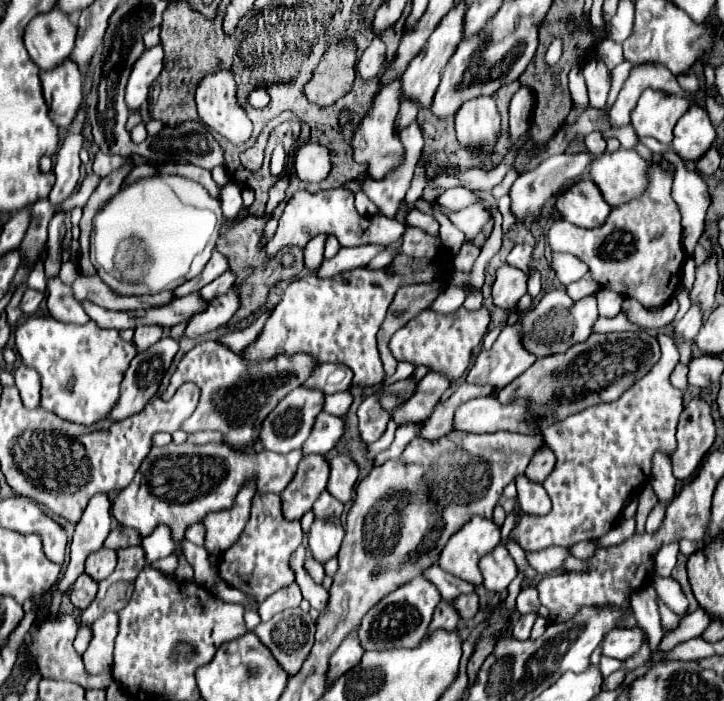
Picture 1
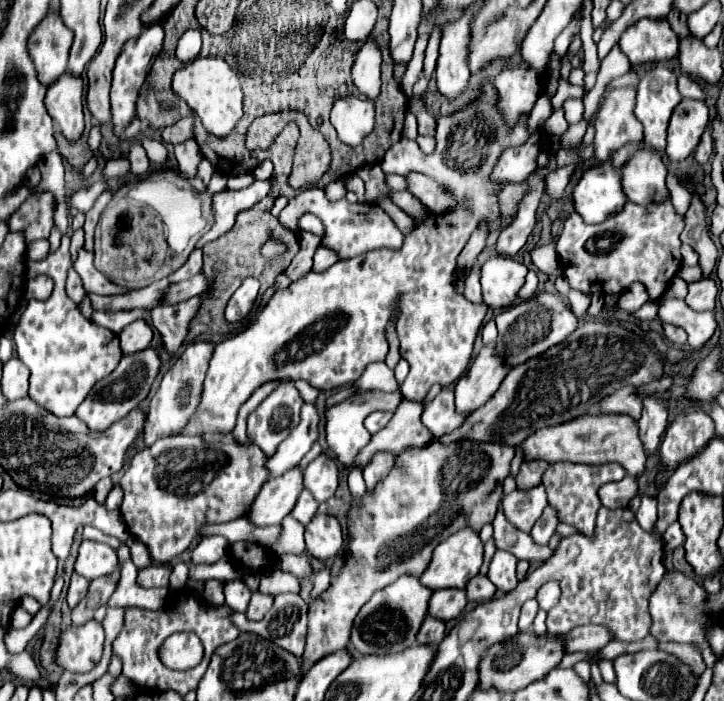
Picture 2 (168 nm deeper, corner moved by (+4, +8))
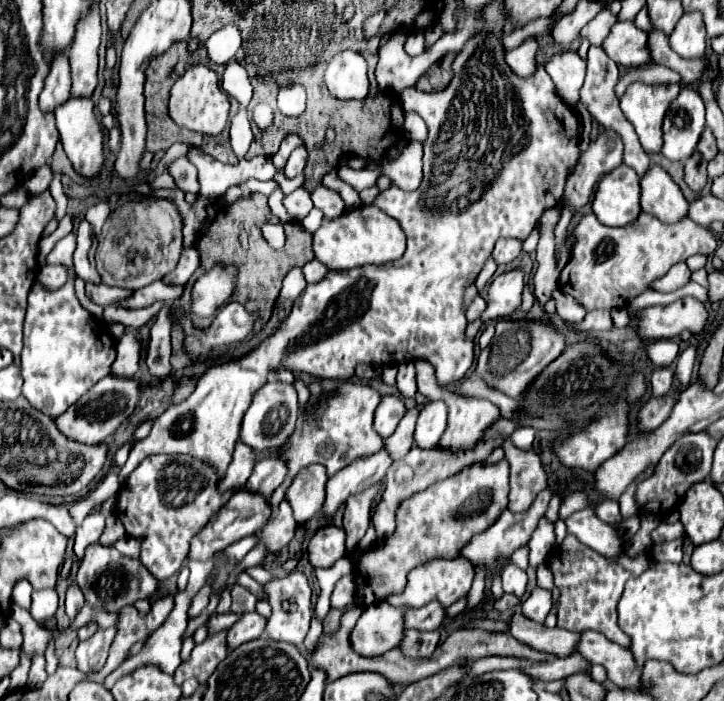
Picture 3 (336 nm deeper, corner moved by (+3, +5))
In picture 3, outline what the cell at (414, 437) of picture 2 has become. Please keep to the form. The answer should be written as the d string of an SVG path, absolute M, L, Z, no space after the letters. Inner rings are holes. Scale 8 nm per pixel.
M381 449L371 457L363 457L347 465L343 471L339 471L327 481L325 503L319 513L325 517L333 517L351 495L357 495L367 487L371 487L375 481L383 479L391 463L393 461L387 455L387 451Z

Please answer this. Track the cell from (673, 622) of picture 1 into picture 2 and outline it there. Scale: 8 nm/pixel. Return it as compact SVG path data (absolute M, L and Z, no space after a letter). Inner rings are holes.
M660 644L658 648L668 654L678 656L682 662L690 664L694 674L702 674L706 670L706 664L702 660L702 652L698 652L698 648L690 648L690 644Z

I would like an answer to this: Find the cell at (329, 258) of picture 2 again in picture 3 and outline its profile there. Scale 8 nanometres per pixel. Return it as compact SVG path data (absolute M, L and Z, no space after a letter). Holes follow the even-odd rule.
M313 259L313 261L309 261L305 267L303 267L303 275L305 275L305 281L307 283L319 283L319 279L323 279L325 275L327 275L327 267L321 263L321 261L317 261L317 259Z

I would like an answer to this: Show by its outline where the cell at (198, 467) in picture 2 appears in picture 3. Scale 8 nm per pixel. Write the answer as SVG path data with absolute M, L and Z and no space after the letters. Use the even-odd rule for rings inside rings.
M149 455L127 477L125 485L117 493L117 511L119 511L117 517L123 523L125 531L141 543L141 563L159 581L171 577L181 569L189 553L189 541L207 525L211 515L215 515L231 497L231 493L221 495L217 485L219 485L217 473L199 459L193 459L189 455Z

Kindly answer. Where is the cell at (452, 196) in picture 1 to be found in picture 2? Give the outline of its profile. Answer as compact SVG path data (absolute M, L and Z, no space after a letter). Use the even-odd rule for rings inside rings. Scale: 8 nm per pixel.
M408 174L408 192L412 192L416 198L422 200L422 204L434 212L434 214L444 214L454 210L456 206L456 196L448 192L444 186L440 186L436 180L422 176L422 174Z

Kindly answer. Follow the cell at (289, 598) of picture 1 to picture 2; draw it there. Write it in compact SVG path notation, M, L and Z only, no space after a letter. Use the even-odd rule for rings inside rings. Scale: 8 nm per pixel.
M254 592L252 600L250 600L250 606L246 610L248 620L262 620L262 616L272 608L272 602L274 602L274 596L268 596L268 594L262 594L262 592Z

